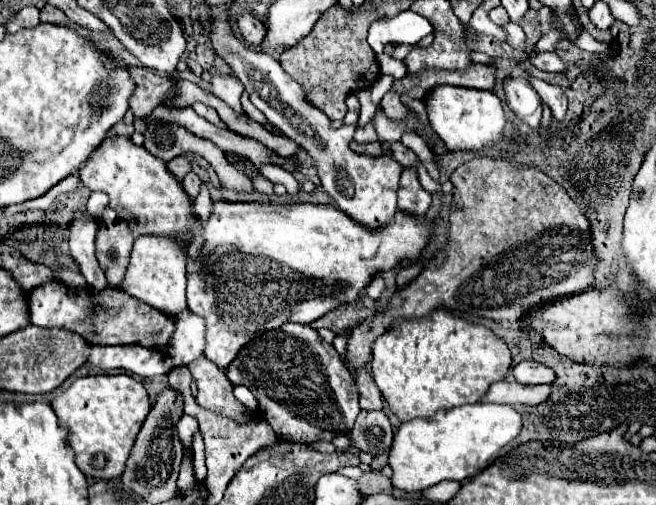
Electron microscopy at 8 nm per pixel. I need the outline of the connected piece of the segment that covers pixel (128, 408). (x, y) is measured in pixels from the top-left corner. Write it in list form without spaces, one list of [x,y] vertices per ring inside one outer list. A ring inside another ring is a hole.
[[[127,373],[81,377],[55,397],[51,407],[59,417],[59,427],[69,431],[67,443],[75,451],[77,467],[95,479],[113,479],[123,473],[135,437],[151,411],[147,389]]]

